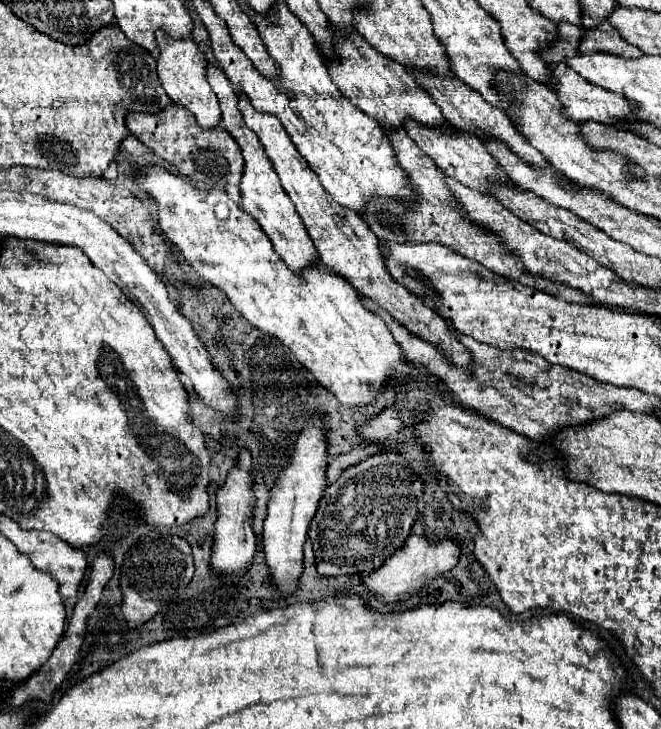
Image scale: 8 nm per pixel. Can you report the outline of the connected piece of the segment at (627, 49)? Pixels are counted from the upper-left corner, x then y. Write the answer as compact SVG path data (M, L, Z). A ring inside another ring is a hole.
M598 25L598 29L588 29L586 37L580 43L580 51L582 53L604 51L604 53L616 53L618 57L642 57L644 55L640 53L640 49L620 39L616 29L612 29L610 25Z

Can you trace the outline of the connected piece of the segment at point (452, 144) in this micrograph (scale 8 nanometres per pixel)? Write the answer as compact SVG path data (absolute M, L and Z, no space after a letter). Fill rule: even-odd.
M408 121L404 125L404 129L408 131L408 135L416 141L416 145L430 157L434 159L434 163L452 179L460 181L462 185L468 185L470 189L476 189L478 193L490 195L488 189L488 181L498 181L498 183L510 183L514 187L518 187L510 177L506 177L504 169L500 169L500 165L496 165L496 159L488 153L488 149L484 149L484 145L480 145L480 141L476 137L468 137L462 131L454 129L452 133L444 133L440 129L430 129L426 125L418 125L416 121Z

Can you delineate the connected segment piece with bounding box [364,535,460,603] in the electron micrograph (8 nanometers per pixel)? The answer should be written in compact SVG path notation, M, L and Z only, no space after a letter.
M410 535L406 541L406 547L400 549L394 557L390 557L380 569L372 571L364 583L376 593L376 597L382 603L396 603L400 599L406 599L408 595L414 595L422 589L426 579L434 579L440 573L450 571L458 563L460 549L454 539L442 539L438 543L432 543L426 535Z

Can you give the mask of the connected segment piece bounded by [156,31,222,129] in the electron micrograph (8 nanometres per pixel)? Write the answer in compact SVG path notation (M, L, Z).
M156 33L156 41L160 47L160 57L158 57L158 77L162 81L162 87L166 89L168 97L194 113L198 125L202 129L212 129L218 127L222 117L220 117L220 107L218 107L218 97L216 93L210 89L208 81L206 81L206 57L200 49L200 45L192 39L172 39L166 33Z

